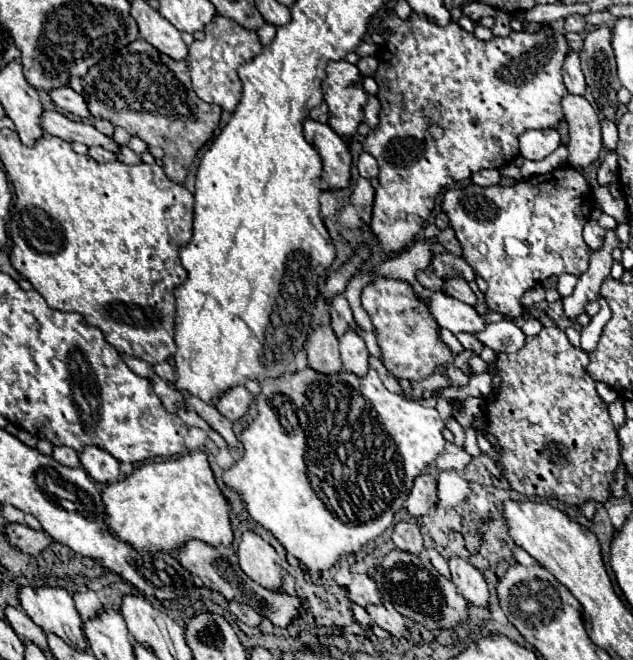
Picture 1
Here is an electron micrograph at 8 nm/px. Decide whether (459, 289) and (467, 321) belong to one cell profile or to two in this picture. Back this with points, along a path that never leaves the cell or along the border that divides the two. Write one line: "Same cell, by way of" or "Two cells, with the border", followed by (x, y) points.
Two cells, with the border (447, 293), (449, 296), (452, 296), (453, 298), (456, 298), (457, 300), (460, 300), (461, 302), (468, 304), (469, 306), (474, 306)

